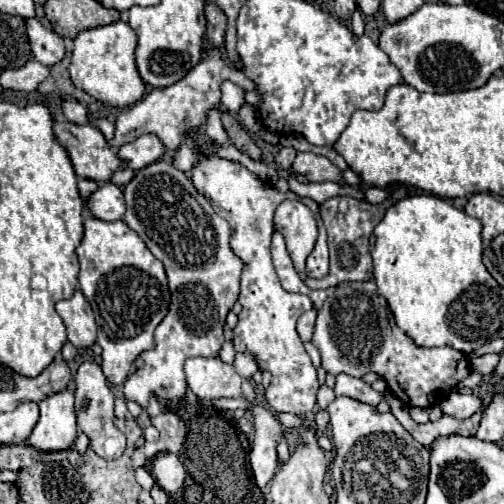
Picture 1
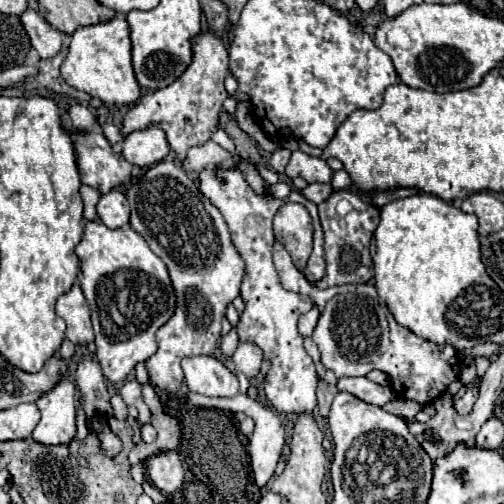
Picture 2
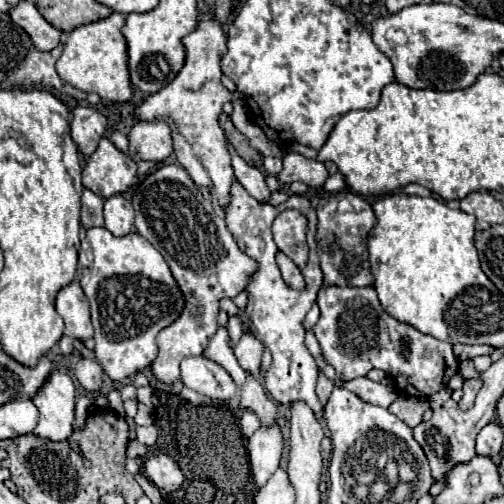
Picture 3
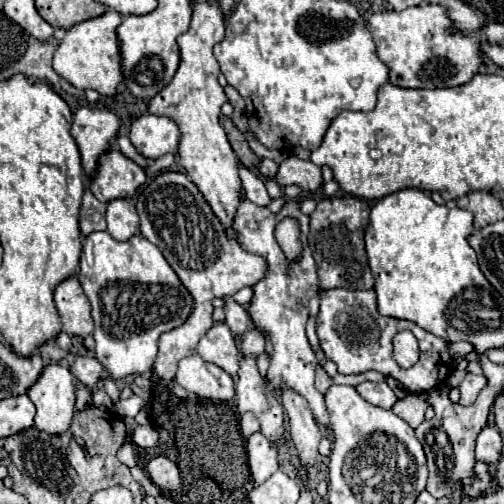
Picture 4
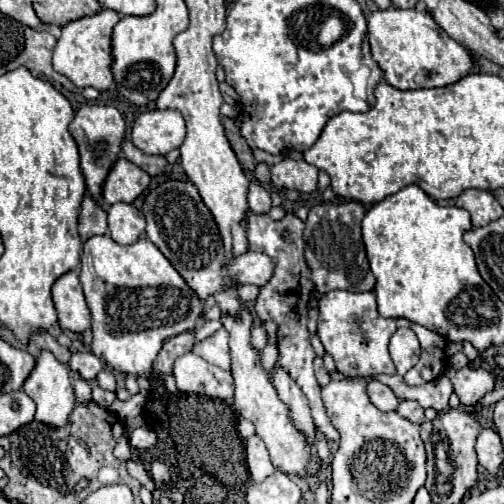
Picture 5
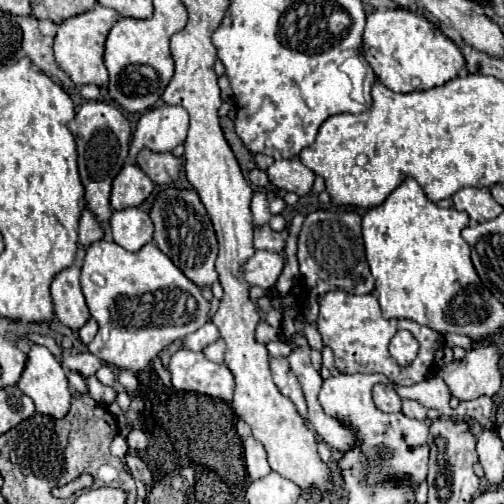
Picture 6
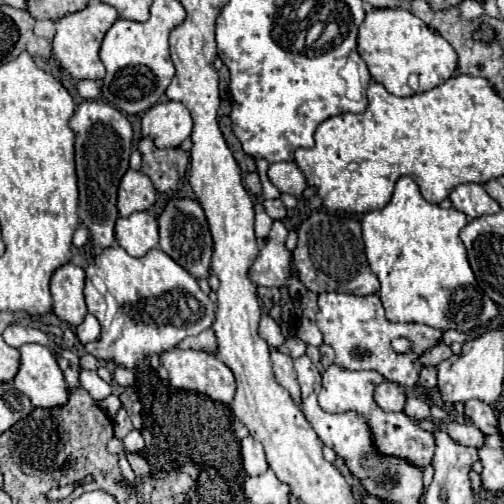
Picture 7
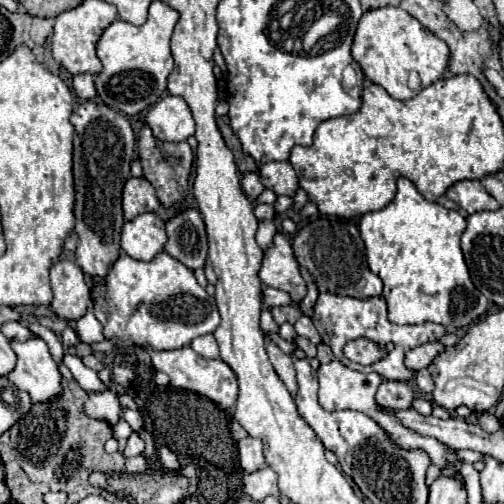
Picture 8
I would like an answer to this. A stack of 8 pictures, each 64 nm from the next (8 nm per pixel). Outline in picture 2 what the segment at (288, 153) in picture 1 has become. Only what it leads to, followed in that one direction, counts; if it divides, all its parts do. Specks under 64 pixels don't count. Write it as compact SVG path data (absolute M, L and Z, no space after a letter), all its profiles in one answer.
M284 148L282 150L276 150L272 154L272 158L268 160L268 168L274 170L274 172L278 172L278 174L282 174L288 160L290 160L290 150L284 150Z

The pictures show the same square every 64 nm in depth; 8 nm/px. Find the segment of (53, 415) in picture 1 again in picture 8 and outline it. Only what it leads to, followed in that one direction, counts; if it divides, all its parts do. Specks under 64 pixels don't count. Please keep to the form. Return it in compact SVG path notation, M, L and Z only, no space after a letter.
M36 336L24 342L12 338L10 344L18 356L18 362L8 374L8 380L14 382L16 388L28 392L32 402L46 402L60 394L62 376L46 342Z

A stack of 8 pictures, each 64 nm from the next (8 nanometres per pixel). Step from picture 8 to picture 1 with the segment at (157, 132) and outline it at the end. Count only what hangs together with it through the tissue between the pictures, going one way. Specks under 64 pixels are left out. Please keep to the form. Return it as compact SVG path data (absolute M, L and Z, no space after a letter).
M144 134L144 136L138 136L136 140L124 144L118 150L118 156L132 170L140 170L140 168L146 168L148 164L160 160L164 156L164 152L166 152L166 148L156 134Z

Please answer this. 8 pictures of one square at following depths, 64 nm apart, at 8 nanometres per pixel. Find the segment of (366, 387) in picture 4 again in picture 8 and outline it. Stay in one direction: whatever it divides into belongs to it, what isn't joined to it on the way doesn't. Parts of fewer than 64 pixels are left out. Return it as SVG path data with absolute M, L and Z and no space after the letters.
M382 380L378 392L376 392L376 402L382 408L410 408L414 402L414 390L410 388L408 382L392 382L392 380Z

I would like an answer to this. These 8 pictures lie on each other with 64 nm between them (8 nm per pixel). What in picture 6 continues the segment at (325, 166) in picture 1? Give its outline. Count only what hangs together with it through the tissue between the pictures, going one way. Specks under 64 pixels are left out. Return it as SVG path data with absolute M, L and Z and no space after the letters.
M298 158L278 160L266 172L268 172L268 180L278 190L294 192L298 196L308 194L312 188L312 182L314 182L314 172L308 170Z

